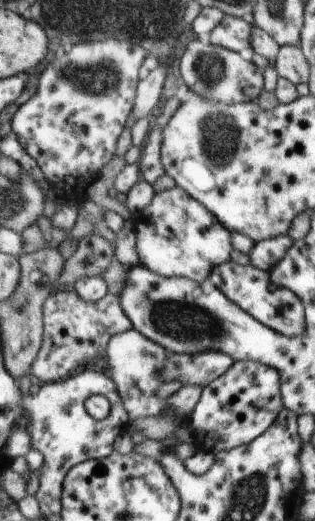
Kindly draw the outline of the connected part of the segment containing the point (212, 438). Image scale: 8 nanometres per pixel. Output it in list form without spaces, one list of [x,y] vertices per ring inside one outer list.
[[[247,359],[233,364],[201,389],[199,400],[187,417],[191,441],[199,451],[215,453],[247,444],[263,434],[283,410],[277,370]]]

